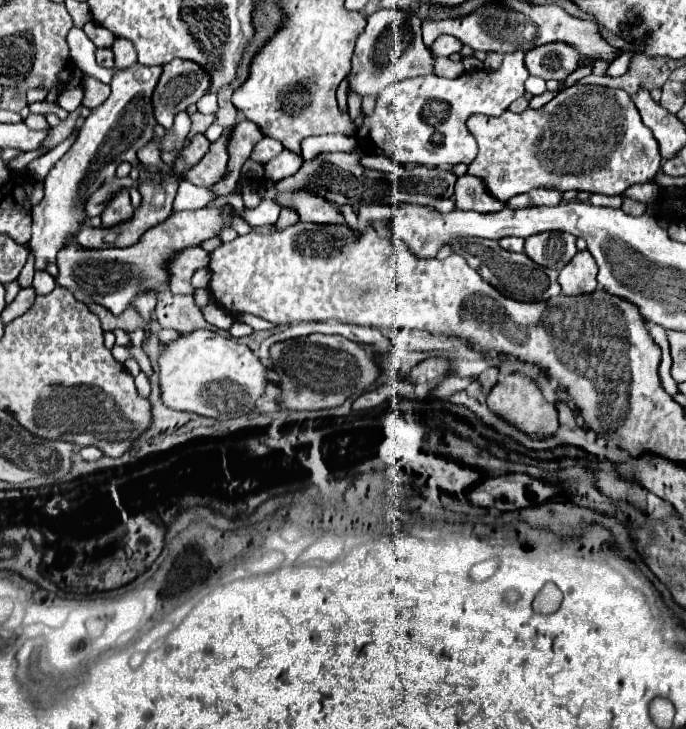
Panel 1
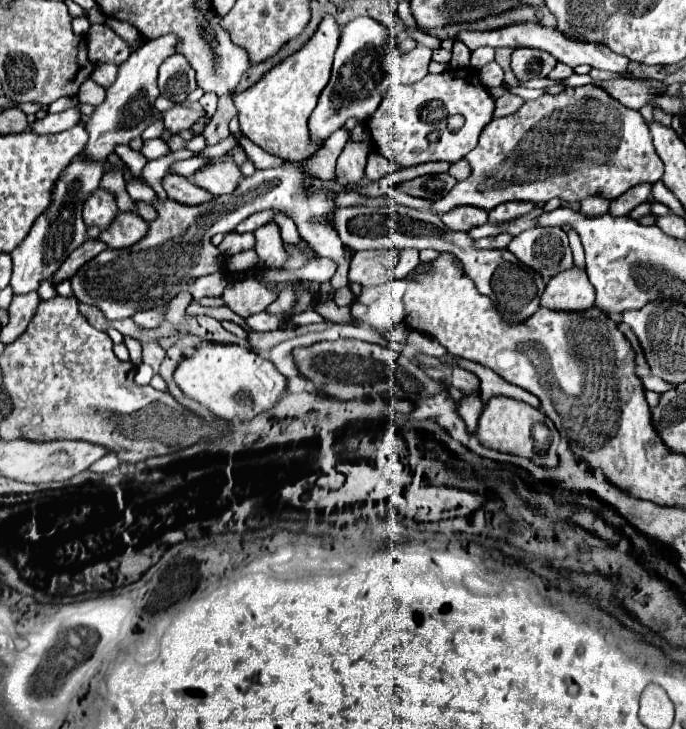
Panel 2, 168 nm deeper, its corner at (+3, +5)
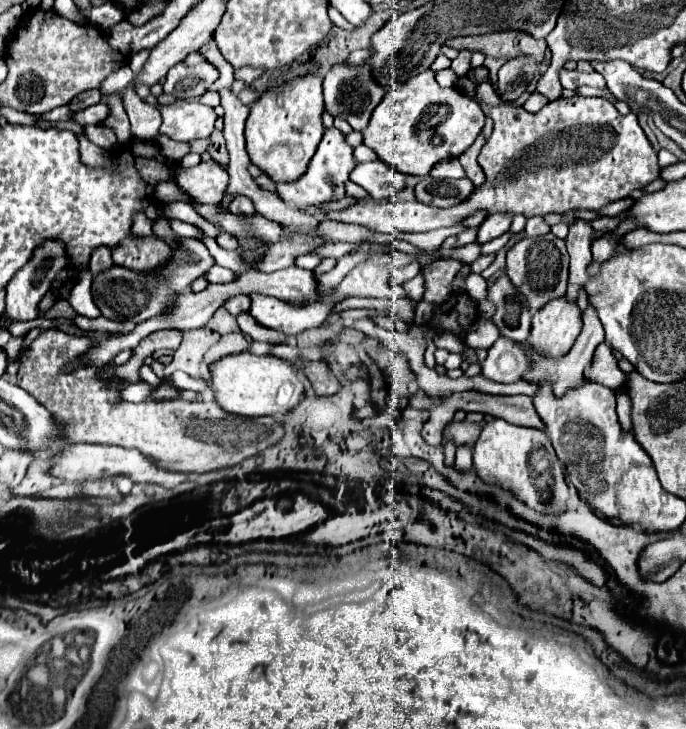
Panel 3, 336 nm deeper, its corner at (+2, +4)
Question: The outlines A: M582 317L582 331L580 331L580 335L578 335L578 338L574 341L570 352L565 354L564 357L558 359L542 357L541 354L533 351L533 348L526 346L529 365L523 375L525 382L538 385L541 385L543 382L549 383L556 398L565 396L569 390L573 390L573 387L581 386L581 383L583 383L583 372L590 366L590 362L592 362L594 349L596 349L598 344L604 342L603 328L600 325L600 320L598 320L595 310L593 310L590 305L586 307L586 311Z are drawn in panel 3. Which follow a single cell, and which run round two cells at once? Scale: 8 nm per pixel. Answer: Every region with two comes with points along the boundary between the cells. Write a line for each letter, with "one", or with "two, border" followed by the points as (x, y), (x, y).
A: one

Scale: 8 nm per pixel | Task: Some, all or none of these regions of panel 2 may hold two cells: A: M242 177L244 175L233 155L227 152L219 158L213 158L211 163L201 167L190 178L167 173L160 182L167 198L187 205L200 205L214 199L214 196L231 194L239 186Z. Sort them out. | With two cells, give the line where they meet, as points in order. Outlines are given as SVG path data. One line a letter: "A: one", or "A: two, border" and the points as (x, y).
A: two, border (189, 179), (201, 187), (213, 196)

